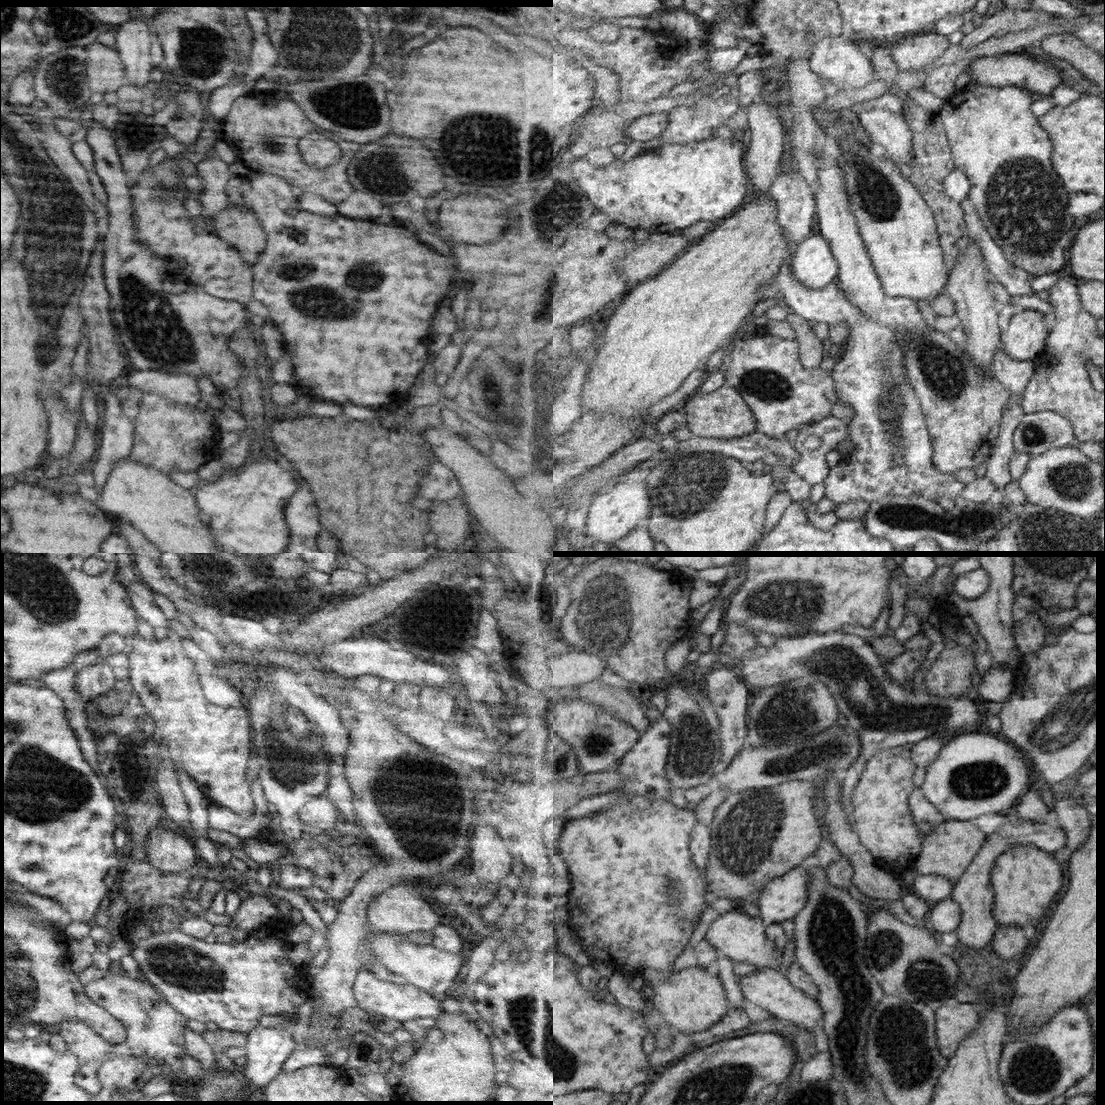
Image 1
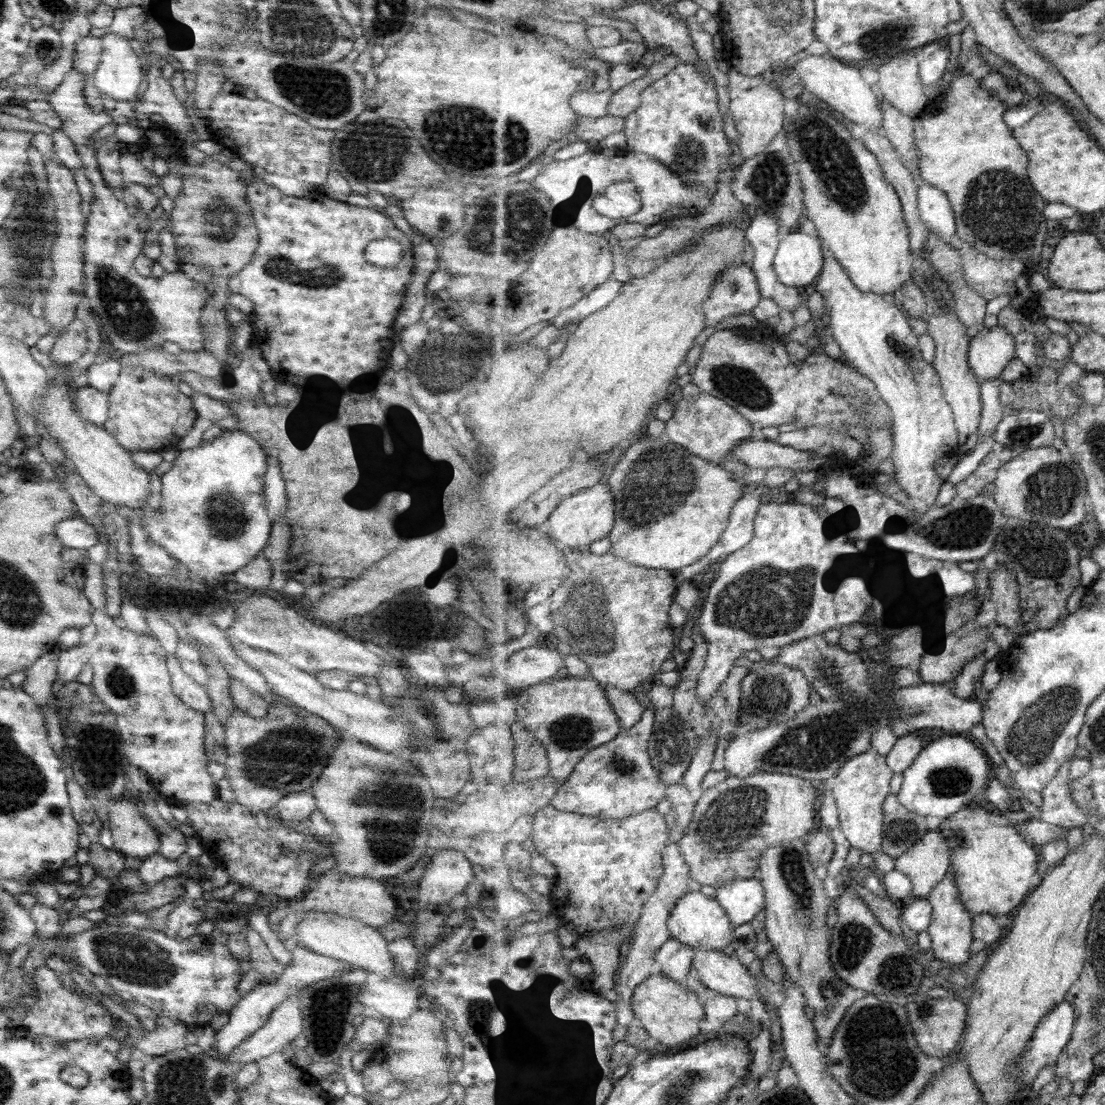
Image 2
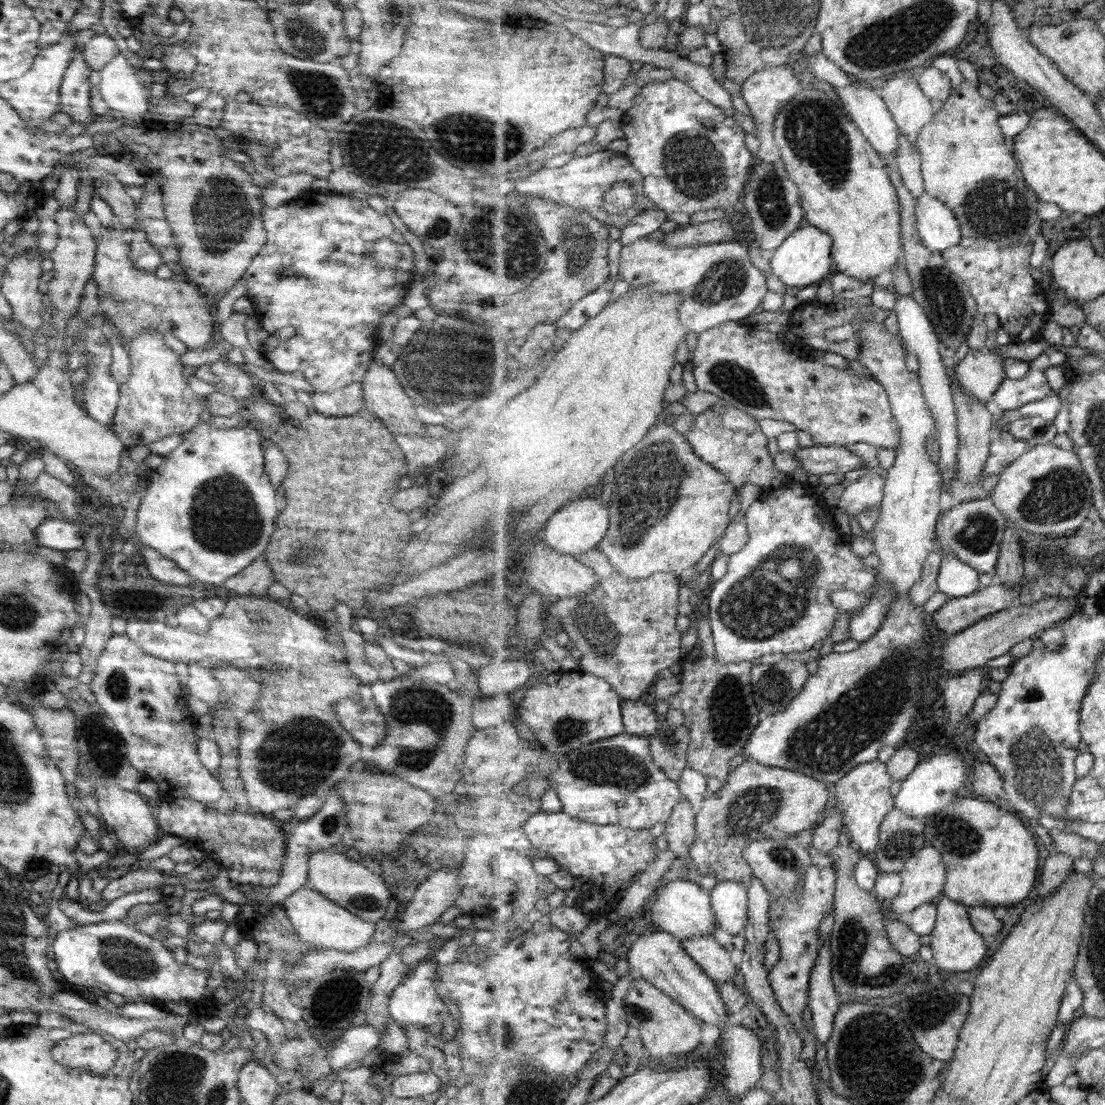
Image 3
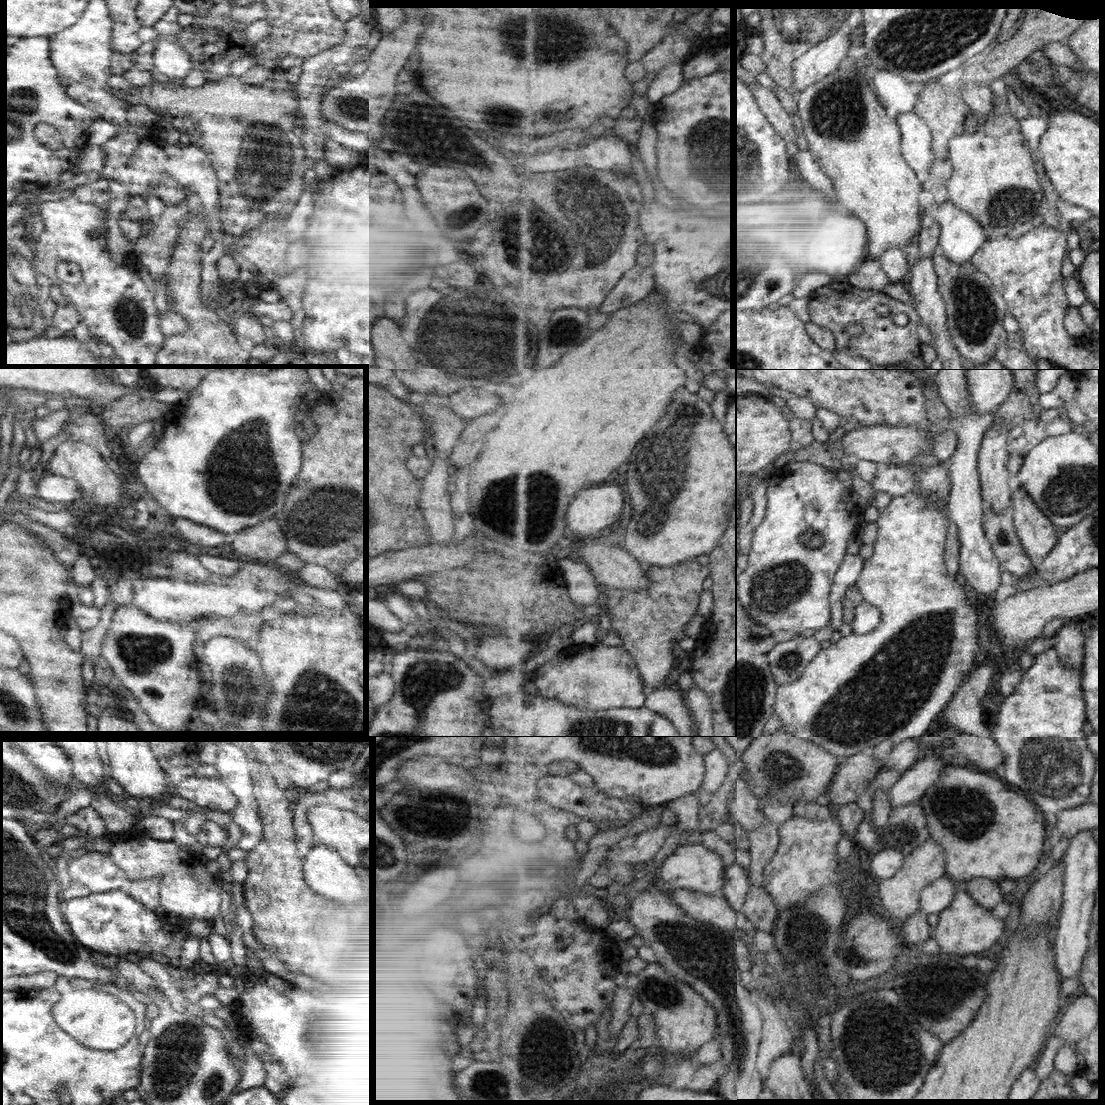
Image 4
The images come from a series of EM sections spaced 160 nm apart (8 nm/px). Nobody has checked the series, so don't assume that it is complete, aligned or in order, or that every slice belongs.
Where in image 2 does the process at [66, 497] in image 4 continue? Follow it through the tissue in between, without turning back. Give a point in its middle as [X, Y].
[73, 533]

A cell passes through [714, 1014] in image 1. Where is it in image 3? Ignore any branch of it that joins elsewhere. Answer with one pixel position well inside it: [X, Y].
[666, 1027]

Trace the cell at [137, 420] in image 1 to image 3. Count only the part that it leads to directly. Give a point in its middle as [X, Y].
[155, 402]

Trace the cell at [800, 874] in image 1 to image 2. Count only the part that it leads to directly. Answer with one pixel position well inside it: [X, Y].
[744, 899]

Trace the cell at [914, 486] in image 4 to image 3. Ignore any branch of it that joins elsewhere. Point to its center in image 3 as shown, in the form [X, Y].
[870, 491]

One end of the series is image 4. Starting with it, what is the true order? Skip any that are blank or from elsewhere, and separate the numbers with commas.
4, 3, 2, 1

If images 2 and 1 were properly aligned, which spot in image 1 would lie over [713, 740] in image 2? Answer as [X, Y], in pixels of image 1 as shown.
[736, 747]

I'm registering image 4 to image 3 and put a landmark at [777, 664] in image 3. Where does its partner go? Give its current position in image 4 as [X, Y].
[789, 645]

